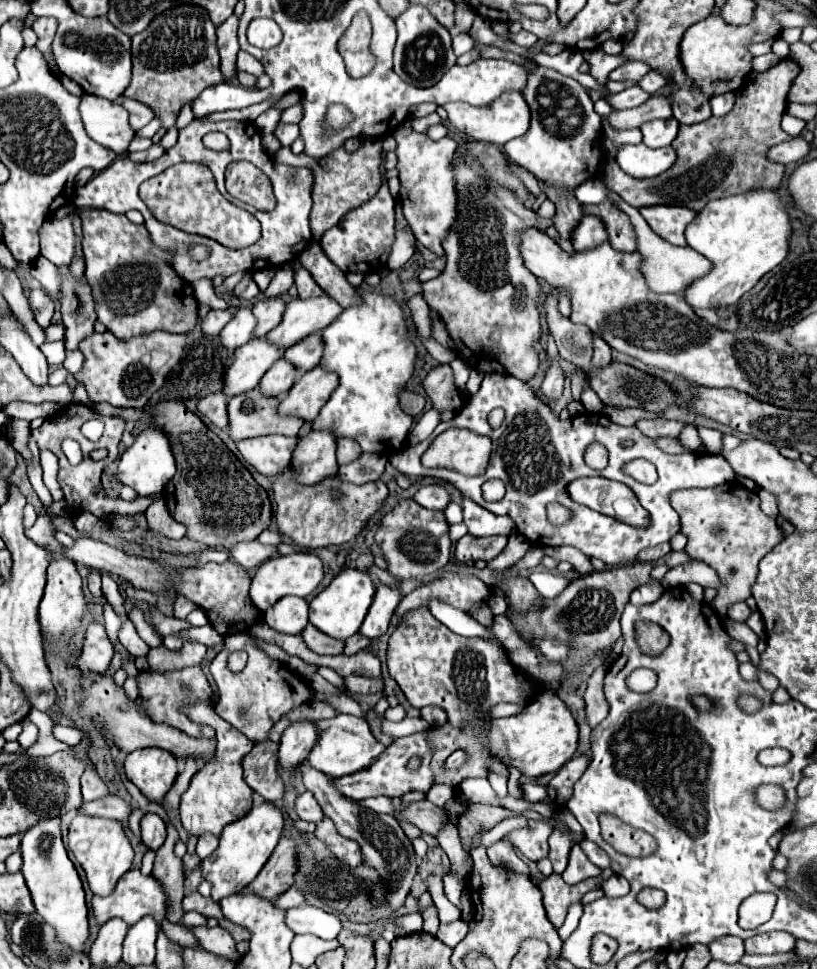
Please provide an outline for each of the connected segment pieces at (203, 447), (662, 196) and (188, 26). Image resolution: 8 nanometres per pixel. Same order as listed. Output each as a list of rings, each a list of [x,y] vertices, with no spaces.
[[[166,401],[166,403],[158,403],[154,409],[144,409],[144,411],[134,411],[134,409],[116,409],[110,407],[108,403],[98,403],[94,405],[94,409],[100,415],[108,415],[108,417],[122,417],[124,421],[136,421],[136,419],[150,419],[154,425],[162,427],[168,437],[170,437],[170,445],[178,463],[178,475],[174,475],[174,479],[170,479],[170,483],[166,485],[166,489],[162,491],[162,497],[172,513],[172,517],[188,527],[188,537],[194,541],[200,541],[204,545],[208,545],[210,549],[228,549],[234,547],[234,543],[242,543],[242,541],[250,541],[256,539],[268,525],[272,519],[272,507],[270,507],[270,499],[266,495],[266,491],[252,479],[250,471],[236,459],[236,455],[222,443],[222,439],[210,431],[196,413],[192,413],[190,409],[186,409],[186,405],[178,403],[178,401]]]
[[[782,59],[764,73],[750,73],[748,75],[750,79],[744,83],[742,91],[736,91],[736,103],[734,103],[734,109],[730,113],[726,113],[724,117],[710,117],[698,125],[680,125],[680,133],[672,141],[672,147],[678,153],[678,159],[676,159],[672,169],[668,169],[660,177],[640,181],[640,179],[626,175],[614,159],[606,159],[604,169],[602,169],[606,187],[610,191],[618,193],[628,205],[632,205],[636,209],[650,207],[650,205],[684,205],[684,207],[690,207],[694,211],[702,211],[706,207],[706,203],[712,199],[746,193],[750,189],[778,189],[782,179],[784,179],[786,165],[770,161],[766,151],[770,147],[790,139],[790,135],[782,131],[780,119],[786,111],[788,91],[790,91],[798,73],[800,73],[800,65],[794,59]]]
[[[180,5],[158,15],[150,27],[132,37],[132,81],[124,97],[146,103],[162,119],[162,127],[176,123],[184,103],[194,101],[206,87],[222,83],[216,27],[202,7]]]

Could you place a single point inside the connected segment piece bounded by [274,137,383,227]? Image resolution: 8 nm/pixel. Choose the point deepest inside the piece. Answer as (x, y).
(342, 181)

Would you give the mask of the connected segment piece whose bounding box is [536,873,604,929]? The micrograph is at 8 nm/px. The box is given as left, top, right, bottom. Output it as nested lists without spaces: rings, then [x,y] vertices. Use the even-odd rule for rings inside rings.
[[[552,873],[550,877],[538,881],[538,889],[542,891],[542,901],[544,901],[544,909],[546,909],[546,917],[550,919],[550,923],[560,929],[564,923],[564,917],[568,913],[568,907],[576,901],[580,901],[584,897],[584,893],[592,891],[592,889],[600,889],[604,883],[602,877],[594,877],[594,879],[586,879],[580,881],[576,885],[566,885],[562,881],[560,875]]]

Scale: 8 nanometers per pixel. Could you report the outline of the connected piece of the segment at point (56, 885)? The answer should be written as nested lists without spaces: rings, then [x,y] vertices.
[[[46,819],[30,827],[22,835],[20,851],[24,859],[22,875],[32,893],[36,913],[42,915],[42,919],[50,927],[54,927],[58,943],[68,945],[74,953],[84,953],[84,943],[88,941],[88,935],[90,935],[86,895],[84,895],[82,881],[76,873],[74,863],[66,855],[62,835],[60,835],[60,819]]]

